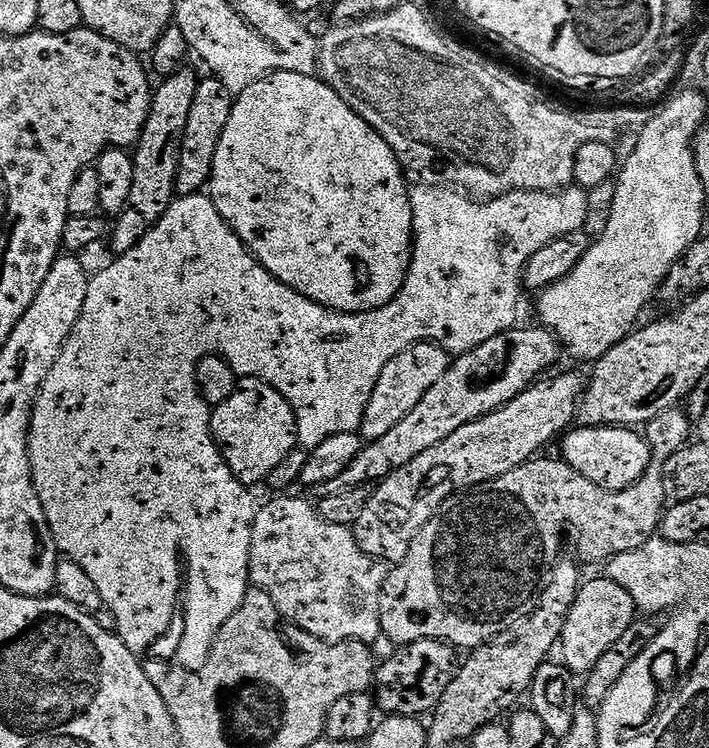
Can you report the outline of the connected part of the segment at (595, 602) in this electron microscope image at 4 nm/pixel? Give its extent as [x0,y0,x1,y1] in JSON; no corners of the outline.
[558,578,638,674]

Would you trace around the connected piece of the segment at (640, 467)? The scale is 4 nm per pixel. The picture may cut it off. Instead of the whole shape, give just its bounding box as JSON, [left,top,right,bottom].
[559,426,652,492]

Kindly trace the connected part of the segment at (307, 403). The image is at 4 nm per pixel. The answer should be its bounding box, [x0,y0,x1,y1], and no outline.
[28,184,589,672]

